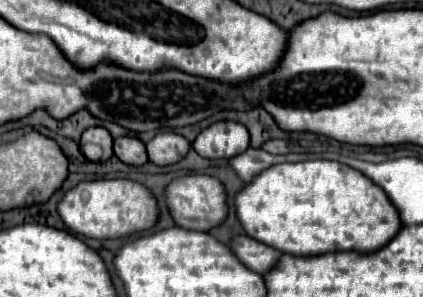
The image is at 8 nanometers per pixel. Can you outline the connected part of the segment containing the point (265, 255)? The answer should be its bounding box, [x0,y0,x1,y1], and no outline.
[232,236,282,274]

